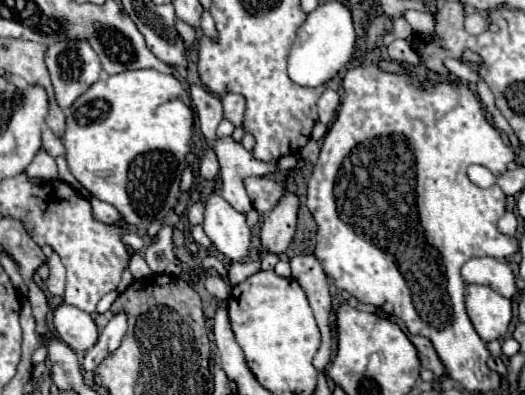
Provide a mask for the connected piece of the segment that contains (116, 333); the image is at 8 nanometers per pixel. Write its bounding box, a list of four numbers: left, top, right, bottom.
[82,313,128,371]

